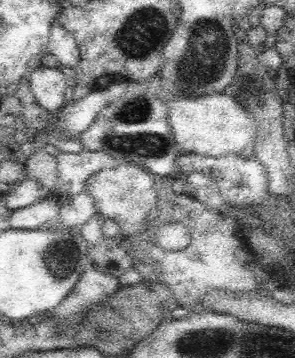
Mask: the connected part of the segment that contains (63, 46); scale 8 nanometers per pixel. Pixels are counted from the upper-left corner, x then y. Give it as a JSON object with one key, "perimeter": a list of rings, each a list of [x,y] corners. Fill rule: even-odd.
{"perimeter":[[[57,21],[52,24],[46,51],[56,56],[65,67],[74,69],[79,64],[80,49],[75,37]]]}

